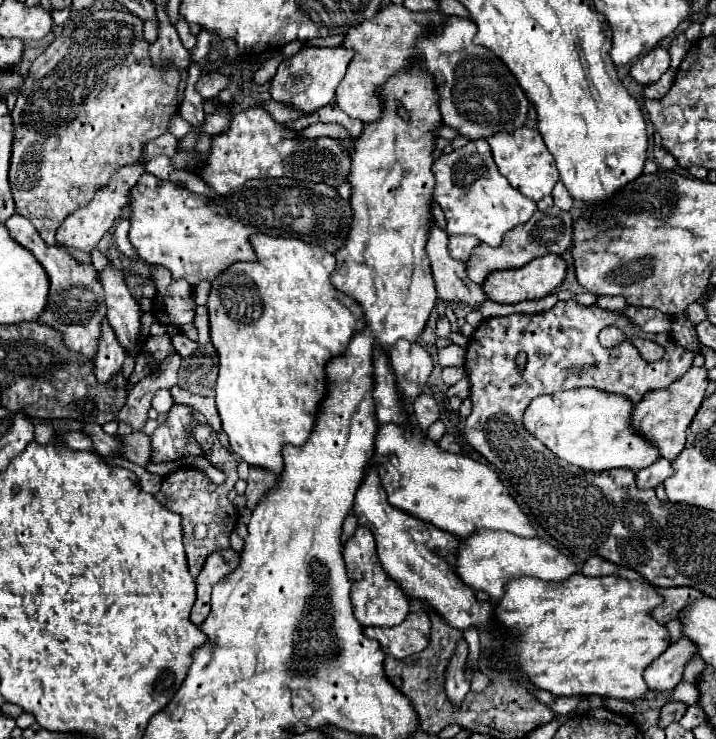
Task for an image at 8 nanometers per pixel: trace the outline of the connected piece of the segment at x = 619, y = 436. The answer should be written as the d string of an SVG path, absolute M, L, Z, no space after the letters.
M578 388L568 392L558 392L550 396L538 396L530 402L530 406L524 412L524 426L530 430L542 444L548 446L558 458L580 466L584 470L592 472L604 472L612 468L628 468L628 470L642 470L646 466L652 466L660 460L660 450L642 434L638 434L632 426L632 410L634 402L630 402L626 396L620 394L608 394L596 388Z

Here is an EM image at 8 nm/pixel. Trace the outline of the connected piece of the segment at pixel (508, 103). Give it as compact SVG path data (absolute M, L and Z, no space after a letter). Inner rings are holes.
M396 4L382 8L376 18L350 28L344 38L344 46L352 48L356 56L336 88L336 106L364 124L376 122L376 118L382 118L380 90L384 84L394 74L416 64L422 72L432 74L440 96L442 124L454 128L460 136L478 140L490 138L496 132L522 128L528 120L528 98L512 78L508 66L490 50L474 44L474 36L476 24L470 18L446 16L442 12L412 12ZM434 28L442 28L442 32L434 34Z

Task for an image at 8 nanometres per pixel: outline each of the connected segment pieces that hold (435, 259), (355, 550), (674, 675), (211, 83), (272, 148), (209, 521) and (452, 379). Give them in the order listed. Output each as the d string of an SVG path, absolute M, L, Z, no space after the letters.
M432 218L432 230L426 242L426 254L430 258L438 298L446 302L460 302L470 306L472 310L480 310L480 306L488 300L482 286L468 280L464 274L464 262L456 262L448 252L448 234L438 228Z
M358 526L356 534L346 542L344 546L344 562L346 572L352 584L352 606L354 606L354 618L362 626L398 626L406 620L410 612L410 600L404 596L404 592L398 588L398 584L386 576L382 570L378 556L376 556L376 542L368 528Z
M690 638L676 640L662 656L658 656L648 670L644 672L644 680L650 690L674 690L676 684L682 680L686 662L690 662L692 656L698 654L698 648Z
M210 72L210 74L202 74L202 78L196 82L196 90L198 94L202 94L204 100L216 98L220 90L224 90L228 84L228 78L218 74L218 72Z
M250 106L234 114L230 130L212 140L210 158L206 162L206 168L204 170L200 168L200 172L206 184L212 186L216 194L226 194L232 188L242 186L250 178L292 178L292 180L306 180L306 182L316 182L316 184L322 182L336 190L340 184L348 182L350 152L342 150L342 144L336 142L334 138L314 138L314 140L304 138L300 136L300 132L274 122L274 118L270 118L270 114L262 106Z
M180 468L178 472L168 474L162 482L162 492L166 494L166 506L170 510L176 510L182 516L184 548L186 548L188 568L194 578L202 570L202 564L208 554L230 546L230 532L234 528L234 518L230 516L236 514L236 510L226 498L228 490L230 488L226 484L216 486L208 480L208 476L200 474L200 470L194 468Z
M450 366L450 368L444 368L444 370L442 370L442 380L444 380L448 386L454 386L462 376L464 376L464 368L462 368L462 366L460 366L460 368Z

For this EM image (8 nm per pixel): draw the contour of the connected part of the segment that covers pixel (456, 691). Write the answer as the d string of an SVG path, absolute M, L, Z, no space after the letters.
M460 640L456 652L458 654L454 654L454 658L448 664L444 686L446 686L446 694L450 694L450 698L454 702L462 702L470 690L470 682L464 676L464 664L468 658L468 644L464 640Z

